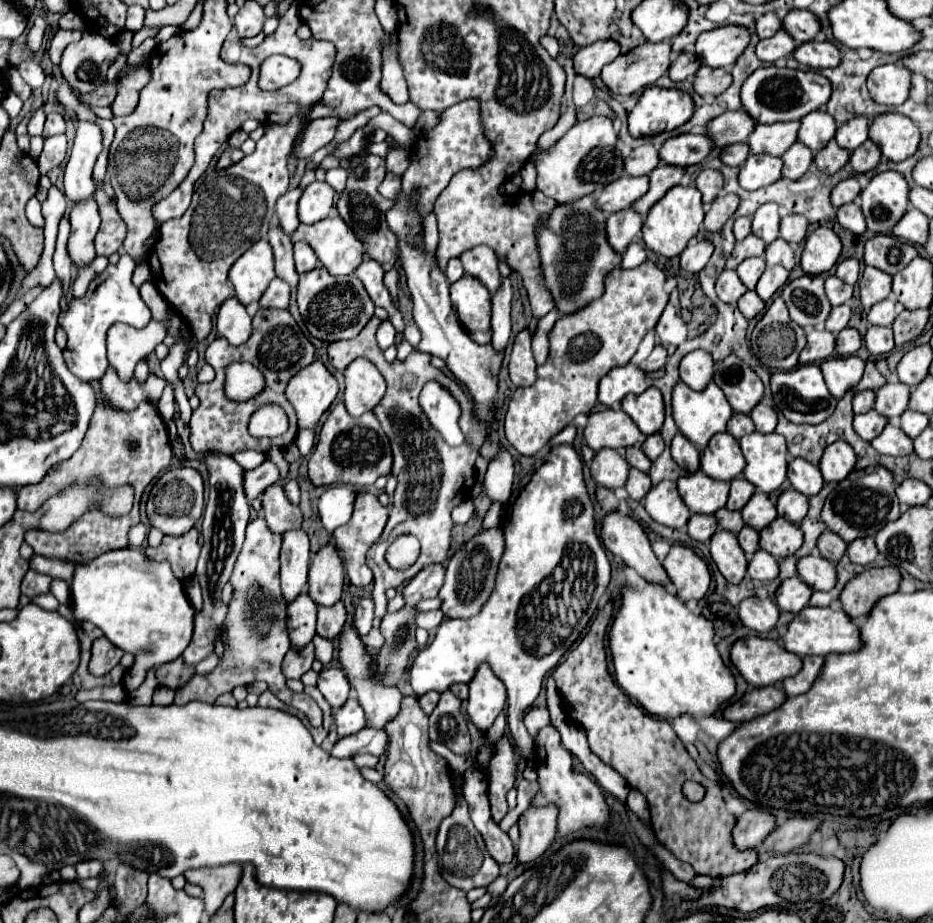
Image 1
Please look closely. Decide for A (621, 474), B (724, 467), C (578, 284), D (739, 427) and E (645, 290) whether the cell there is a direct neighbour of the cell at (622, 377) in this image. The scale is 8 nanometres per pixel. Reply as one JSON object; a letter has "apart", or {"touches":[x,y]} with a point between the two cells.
{"A":"apart","B":"apart","C":"apart","D":"apart","E":{"touches":[604,376]}}

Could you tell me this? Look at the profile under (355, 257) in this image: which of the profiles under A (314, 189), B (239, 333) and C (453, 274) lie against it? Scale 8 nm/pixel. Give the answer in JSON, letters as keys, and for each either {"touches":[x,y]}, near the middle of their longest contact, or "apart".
{"A":{"touches":[316,221]},"B":"apart","C":"apart"}

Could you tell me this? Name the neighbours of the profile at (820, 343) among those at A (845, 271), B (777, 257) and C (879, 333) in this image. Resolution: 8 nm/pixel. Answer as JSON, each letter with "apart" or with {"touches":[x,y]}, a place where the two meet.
{"A":"apart","B":"apart","C":"apart"}

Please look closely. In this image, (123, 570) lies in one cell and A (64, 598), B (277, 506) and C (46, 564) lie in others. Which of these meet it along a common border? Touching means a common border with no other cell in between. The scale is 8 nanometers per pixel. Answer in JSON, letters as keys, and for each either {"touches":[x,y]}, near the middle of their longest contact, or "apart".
{"A":{"touches":[70,595]},"B":"apart","C":{"touches":[73,573]}}

